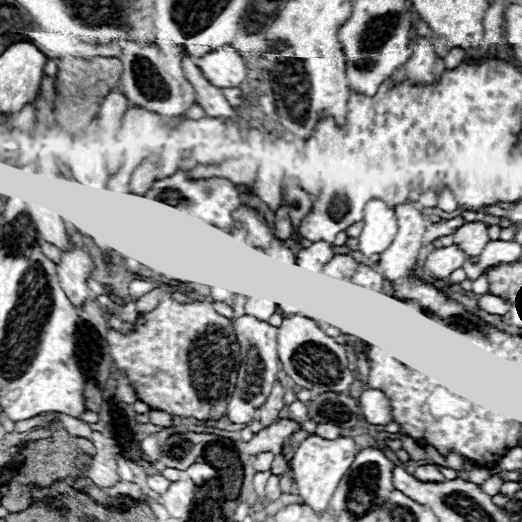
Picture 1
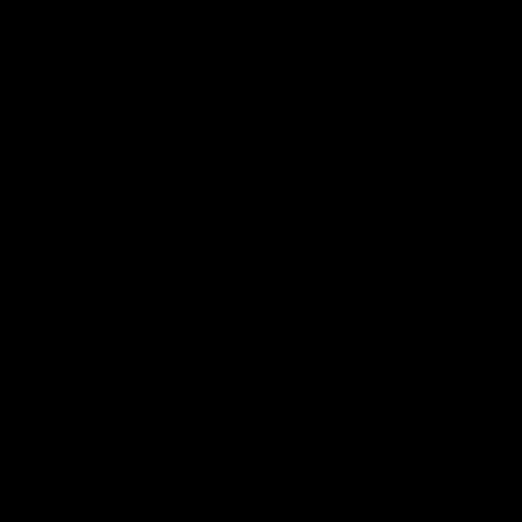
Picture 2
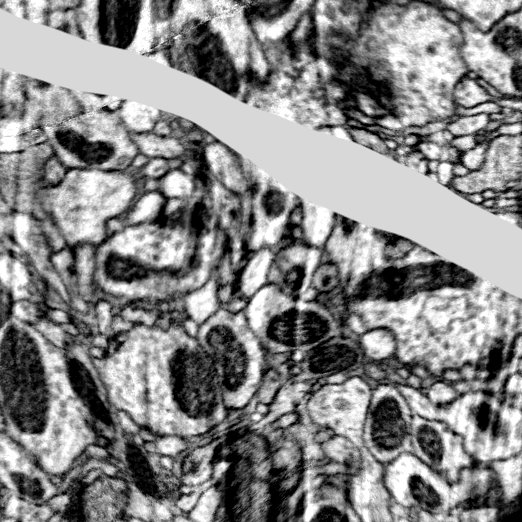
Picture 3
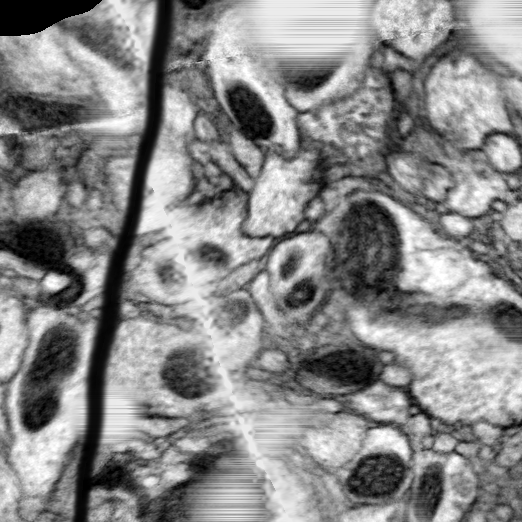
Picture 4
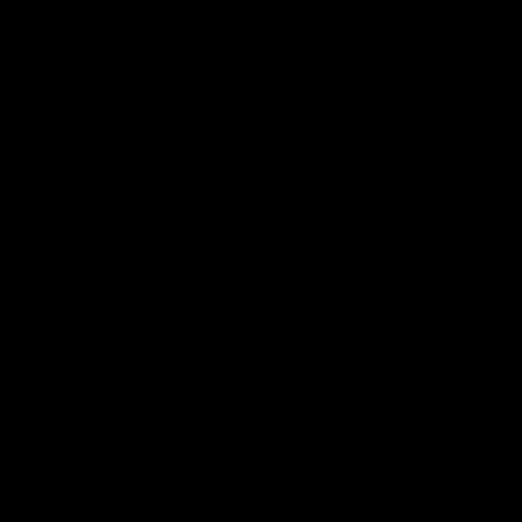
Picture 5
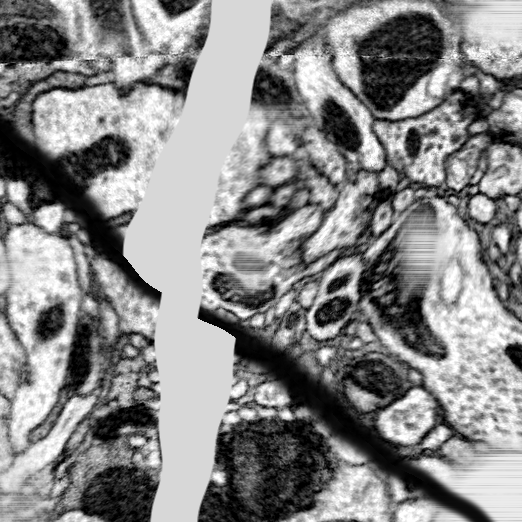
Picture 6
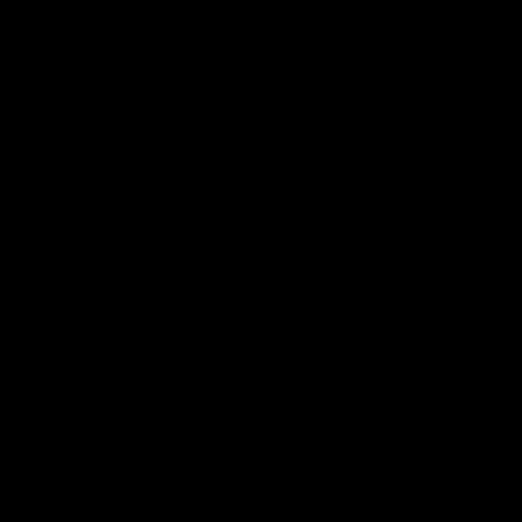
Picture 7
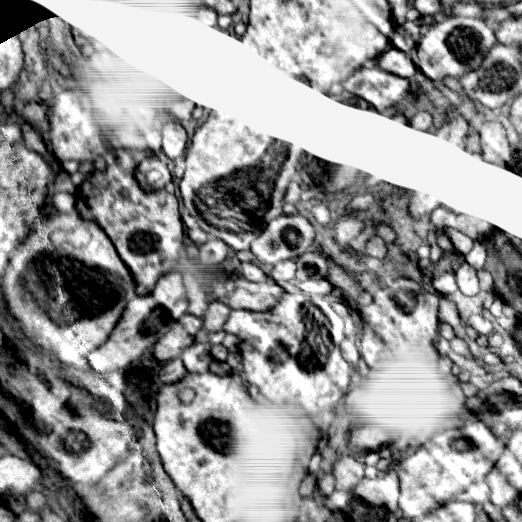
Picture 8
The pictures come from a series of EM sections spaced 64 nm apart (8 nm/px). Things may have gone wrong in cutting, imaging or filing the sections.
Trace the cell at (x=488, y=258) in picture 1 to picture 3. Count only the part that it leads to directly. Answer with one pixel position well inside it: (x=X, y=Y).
(x=472, y=159)

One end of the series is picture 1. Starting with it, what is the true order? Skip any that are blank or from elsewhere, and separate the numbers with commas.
1, 3, 4, 6, 8

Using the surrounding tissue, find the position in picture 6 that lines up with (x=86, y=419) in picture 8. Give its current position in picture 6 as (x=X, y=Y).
(x=198, y=17)

